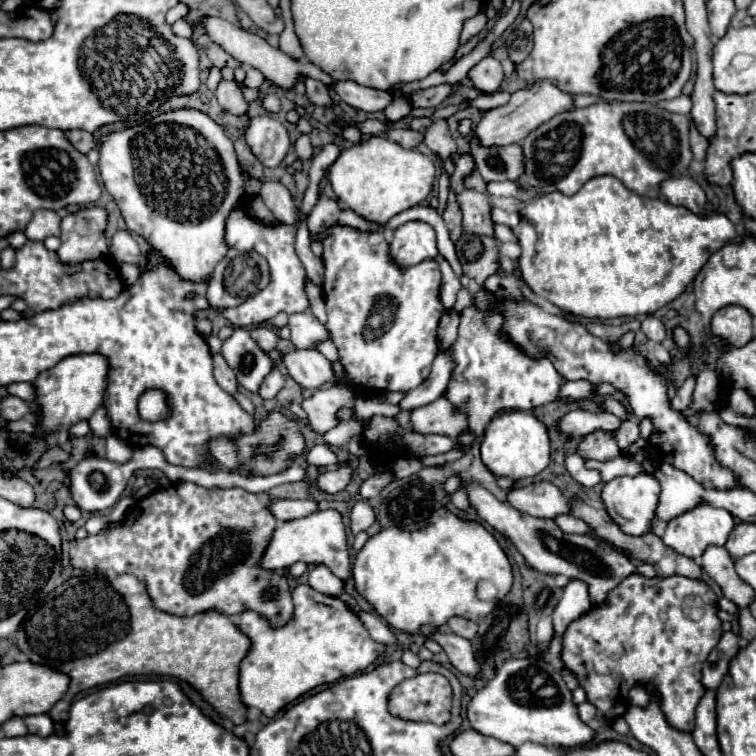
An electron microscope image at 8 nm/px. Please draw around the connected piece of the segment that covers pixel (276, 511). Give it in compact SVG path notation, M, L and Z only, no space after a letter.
M309 498L307 500L277 500L269 504L269 510L279 522L287 522L287 520L295 520L295 518L313 514L317 510L317 504Z

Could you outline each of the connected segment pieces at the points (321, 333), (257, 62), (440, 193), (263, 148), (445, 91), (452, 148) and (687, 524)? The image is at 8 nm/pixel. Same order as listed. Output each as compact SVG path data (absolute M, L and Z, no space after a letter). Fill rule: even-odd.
M311 310L289 316L291 342L295 348L315 348L315 344L323 338L329 338L329 332L319 320L311 314Z
M203 16L203 18L201 18L201 26L205 28L205 34L207 34L217 46L221 46L227 54L231 54L231 56L233 56L235 60L239 60L241 64L259 70L259 72L265 76L265 80L269 80L269 82L271 82L273 86L277 86L277 88L293 90L293 88L297 86L297 82L303 80L303 78L317 78L317 80L321 80L321 82L327 84L327 86L333 86L333 84L335 84L335 80L333 80L327 72L319 70L315 64L311 64L311 62L307 62L307 60L297 62L297 60L289 58L287 54L283 54L279 48L269 46L261 36L249 34L247 30L237 28L237 26L225 22L225 20L217 18L217 16ZM299 74L303 74L303 78L299 78Z
M435 154L435 158L441 164L441 176L439 176L439 184L437 184L437 198L439 198L439 206L437 206L437 214L443 216L445 206L447 206L447 196L449 196L449 176L445 172L445 162Z
M269 114L247 120L245 142L265 168L277 168L291 146L287 128Z
M449 84L433 86L433 88L423 90L423 94L411 94L409 104L411 104L411 108L437 108L447 100L449 92L451 92Z
M433 120L425 132L423 132L423 142L427 144L427 148L431 152L437 152L441 158L449 158L453 154L457 154L457 146L451 138L451 132L449 132L449 126L445 120Z
M701 502L667 522L663 542L683 556L697 558L711 544L723 546L733 526L733 516L727 510Z

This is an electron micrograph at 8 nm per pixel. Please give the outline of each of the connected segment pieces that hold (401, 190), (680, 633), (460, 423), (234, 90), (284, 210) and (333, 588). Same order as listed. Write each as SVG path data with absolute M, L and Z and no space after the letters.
M371 136L343 150L329 168L329 182L341 202L369 222L383 224L395 214L419 206L429 196L435 184L435 164L429 156L403 148L383 136Z
M631 574L607 594L607 602L603 606L595 604L589 612L567 626L561 636L561 662L575 674L579 686L587 694L587 702L597 708L599 720L611 724L625 716L631 706L629 690L649 686L659 694L659 704L667 722L677 730L691 732L695 728L697 704L705 694L705 688L701 686L701 668L709 652L717 646L721 634L717 596L705 582L685 576L645 578L641 574Z
M441 396L435 402L411 412L411 428L419 434L457 438L467 428L467 418L459 412L453 412L453 406L445 400L445 396Z
M221 80L217 90L215 90L215 96L217 96L219 104L223 108L227 108L231 114L235 114L235 116L245 114L247 100L243 98L243 94L239 90L239 84L235 80Z
M265 182L261 186L261 198L267 204L267 208L273 212L273 216L279 222L287 222L287 224L295 224L297 226L297 206L293 202L291 192L279 184L279 182Z
M315 566L309 572L309 586L327 596L343 594L343 582L339 578L335 578L335 574L327 566Z

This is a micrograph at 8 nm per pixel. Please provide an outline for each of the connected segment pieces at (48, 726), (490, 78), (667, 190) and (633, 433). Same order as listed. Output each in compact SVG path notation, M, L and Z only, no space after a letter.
M49 714L27 716L25 724L27 724L29 732L35 732L37 736L49 736L49 734L55 732L55 722Z
M485 56L479 64L475 64L469 70L469 80L473 82L475 88L479 88L485 94L493 94L495 90L499 90L501 82L503 82L503 68L501 62L493 56Z
M691 176L665 180L661 184L661 196L669 200L673 206L683 206L699 216L705 214L705 204L707 204L705 192Z
M627 418L627 420L619 426L619 430L617 430L617 444L619 444L621 450L625 452L627 446L629 446L631 442L635 442L637 438L639 438L637 420L635 420L635 418Z

